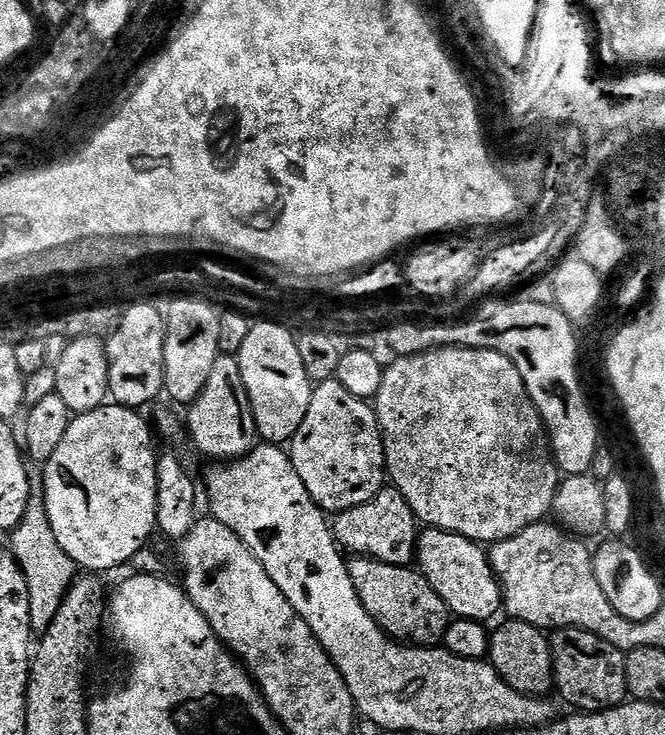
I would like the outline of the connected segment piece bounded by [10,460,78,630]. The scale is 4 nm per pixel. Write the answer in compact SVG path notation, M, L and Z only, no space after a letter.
M30 460L26 462L27 474L33 483L30 495L28 495L27 508L24 511L23 518L19 526L11 533L12 545L10 550L20 567L24 572L24 581L26 583L26 594L28 597L28 616L33 627L38 626L40 630L46 629L52 624L58 608L60 608L65 595L78 574L76 564L68 554L63 550L54 533L54 528L50 524L49 514L46 512L45 486L43 481L44 465Z

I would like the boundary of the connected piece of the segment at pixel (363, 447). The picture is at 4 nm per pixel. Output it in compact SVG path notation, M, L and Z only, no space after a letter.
M333 378L319 381L312 389L310 410L302 418L302 426L292 436L290 455L306 490L312 500L324 509L325 513L344 512L359 504L370 502L386 486L388 459L384 453L384 434L376 417L376 409L363 396L350 394L346 386Z

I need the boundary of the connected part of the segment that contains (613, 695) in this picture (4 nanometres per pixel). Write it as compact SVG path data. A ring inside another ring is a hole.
M562 628L551 637L552 656L556 666L554 677L558 692L568 696L568 700L573 704L573 709L581 713L604 712L608 708L617 708L619 704L625 703L629 699L628 691L628 662L625 653L619 648L615 648L610 642L606 642L598 634L587 632L585 628Z

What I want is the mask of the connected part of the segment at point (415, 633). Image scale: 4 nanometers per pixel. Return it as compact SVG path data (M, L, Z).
M366 556L349 559L348 569L360 600L389 636L416 646L436 646L443 641L450 625L450 611L423 572L412 566L387 564Z

